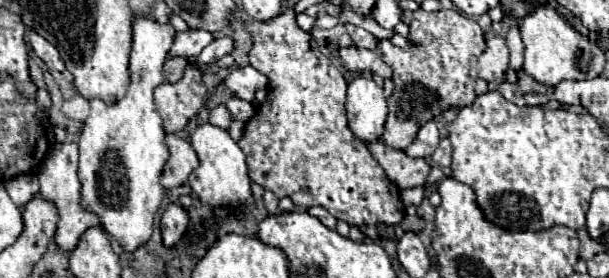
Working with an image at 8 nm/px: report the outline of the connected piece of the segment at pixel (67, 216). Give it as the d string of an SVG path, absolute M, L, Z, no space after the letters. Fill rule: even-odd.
M59 142L55 144L47 158L41 162L41 166L37 168L37 178L41 184L41 196L47 198L49 202L53 202L59 210L59 224L57 224L57 232L55 232L55 242L63 252L69 252L77 246L79 236L89 228L89 226L97 226L99 218L95 218L95 214L91 214L91 210L83 210L81 204L81 182L77 176L77 144L75 142Z

